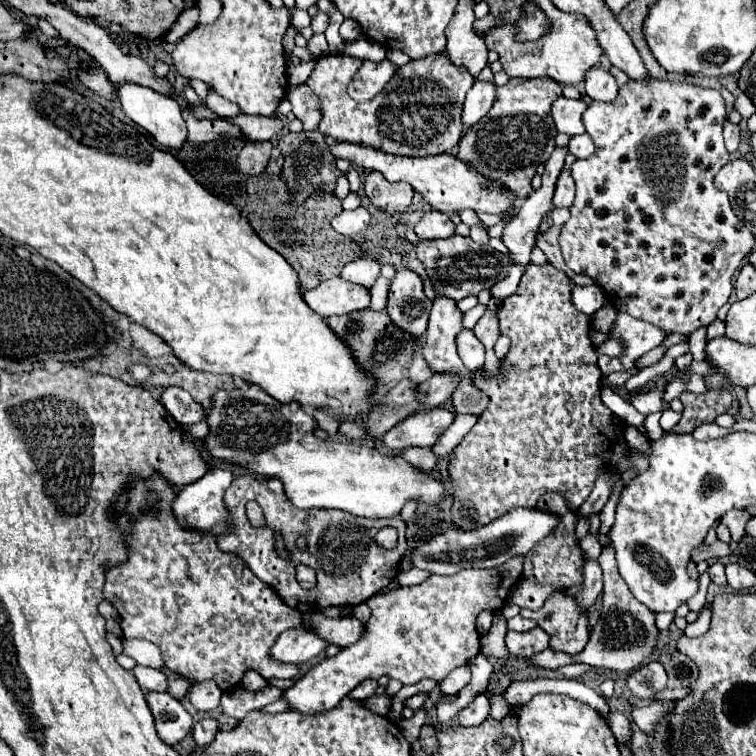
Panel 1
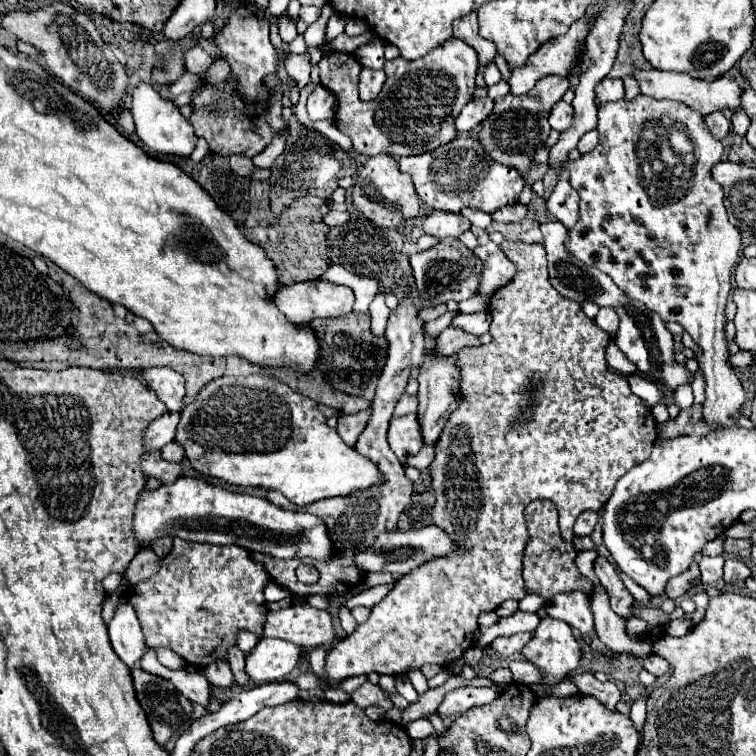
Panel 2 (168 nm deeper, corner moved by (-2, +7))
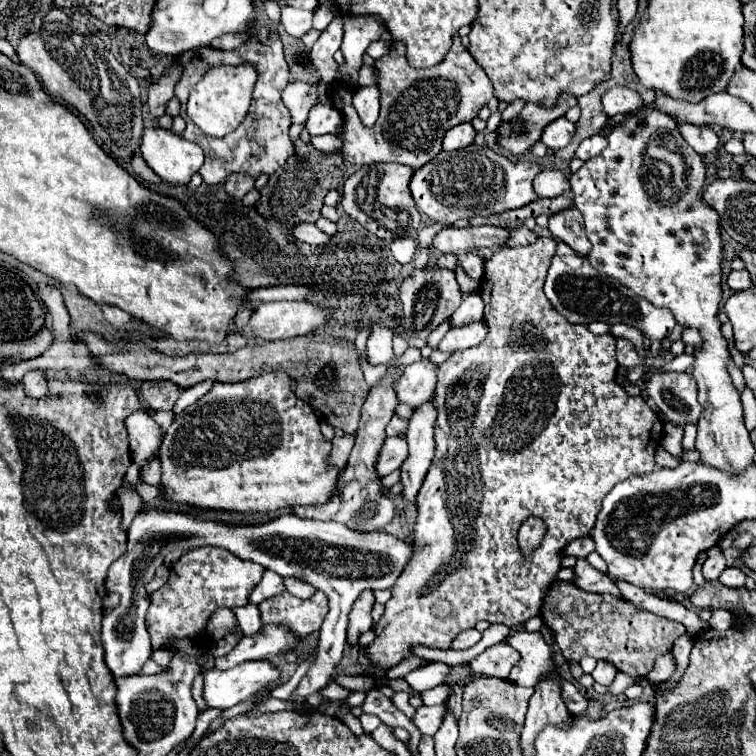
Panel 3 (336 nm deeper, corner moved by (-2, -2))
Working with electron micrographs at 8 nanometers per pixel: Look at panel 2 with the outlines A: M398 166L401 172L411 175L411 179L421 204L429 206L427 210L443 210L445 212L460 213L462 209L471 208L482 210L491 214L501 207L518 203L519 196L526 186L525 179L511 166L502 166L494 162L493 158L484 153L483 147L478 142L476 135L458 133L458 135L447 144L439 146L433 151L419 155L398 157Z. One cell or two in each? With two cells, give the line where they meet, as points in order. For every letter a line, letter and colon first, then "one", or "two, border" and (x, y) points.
A: one

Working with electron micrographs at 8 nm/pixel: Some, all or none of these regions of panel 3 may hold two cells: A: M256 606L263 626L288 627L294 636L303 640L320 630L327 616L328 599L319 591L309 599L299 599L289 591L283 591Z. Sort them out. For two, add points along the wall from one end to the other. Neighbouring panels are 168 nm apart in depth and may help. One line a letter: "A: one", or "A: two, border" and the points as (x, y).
A: one

